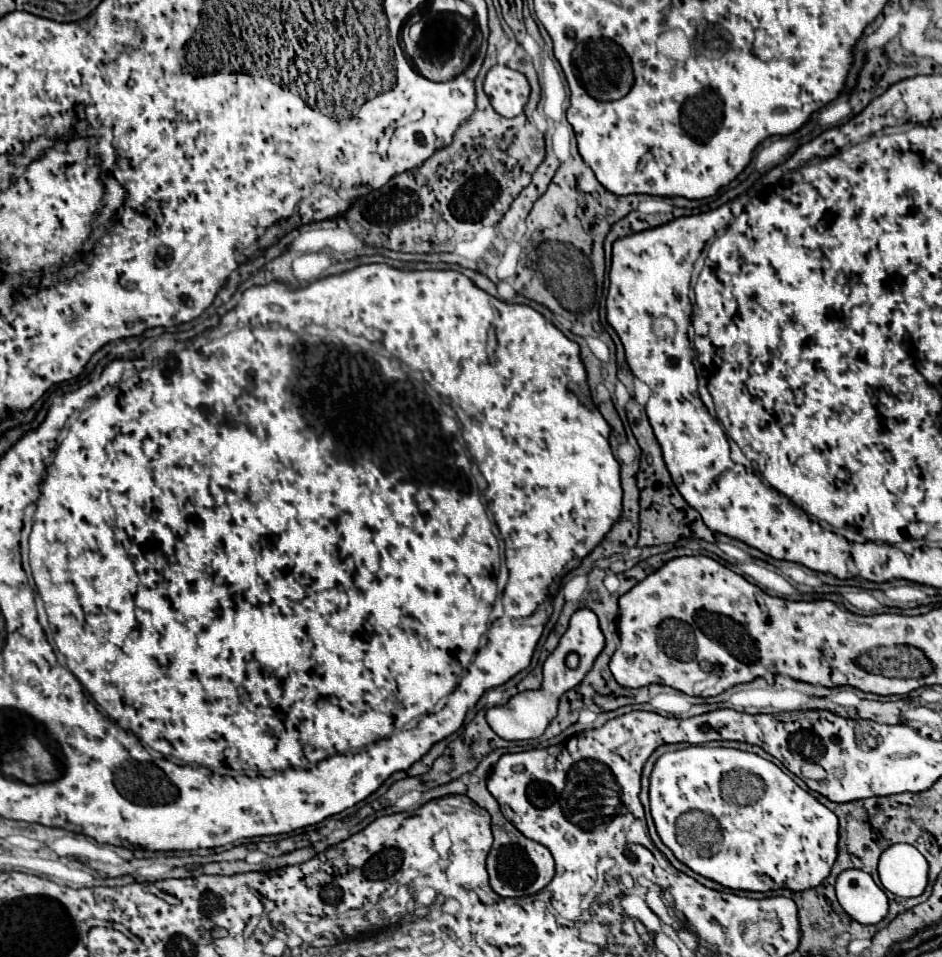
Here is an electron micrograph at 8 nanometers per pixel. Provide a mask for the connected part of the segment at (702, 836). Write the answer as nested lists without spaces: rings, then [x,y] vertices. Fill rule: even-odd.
[[[691,745],[663,753],[649,781],[651,817],[661,841],[681,863],[701,877],[735,891],[805,891],[821,885],[831,873],[837,859],[839,819],[775,763],[739,749]]]

